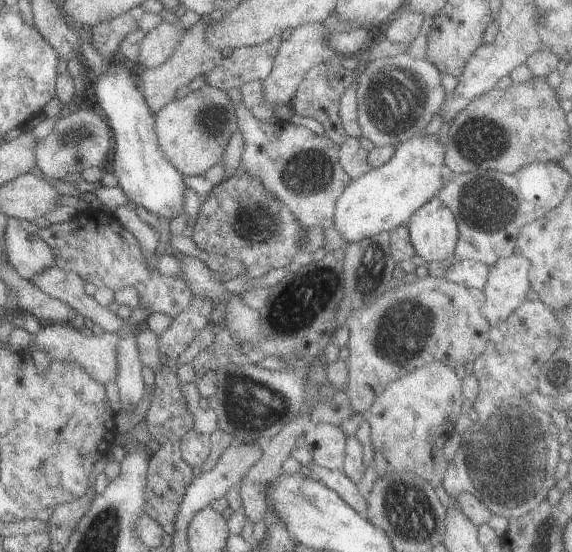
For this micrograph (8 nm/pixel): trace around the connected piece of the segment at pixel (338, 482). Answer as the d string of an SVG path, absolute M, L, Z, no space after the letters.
M310 462L306 466L308 476L313 477L330 491L333 491L341 501L349 505L361 518L366 518L367 505L365 499L359 495L355 483L349 481L339 470L327 470Z

